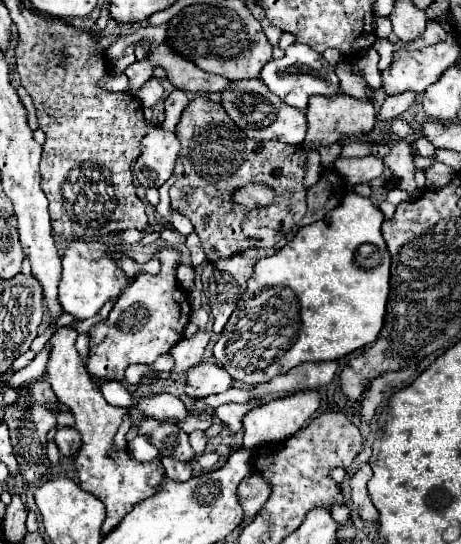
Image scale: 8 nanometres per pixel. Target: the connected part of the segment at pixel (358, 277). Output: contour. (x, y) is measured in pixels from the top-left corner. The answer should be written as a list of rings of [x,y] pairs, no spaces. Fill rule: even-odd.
[[[350,192],[324,220],[302,226],[284,248],[260,258],[228,326],[214,344],[218,364],[234,380],[256,386],[302,362],[338,360],[372,344],[382,330],[390,290],[390,254],[380,232],[382,222],[382,212],[368,198]],[[250,304],[268,304],[274,314],[262,316]]]

